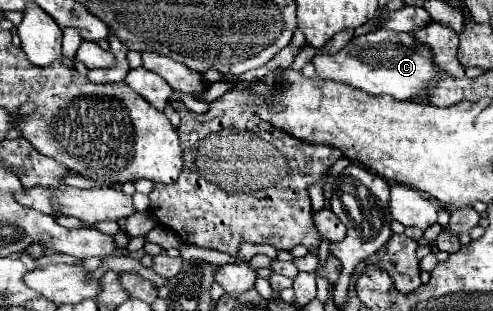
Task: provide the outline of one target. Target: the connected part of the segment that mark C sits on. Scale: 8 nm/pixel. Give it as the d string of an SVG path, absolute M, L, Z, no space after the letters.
M370 31L362 37L352 37L338 53L316 53L312 65L320 79L342 81L368 95L392 95L400 101L424 99L426 91L440 77L440 71L430 59L430 51L422 47L410 33L396 31Z

